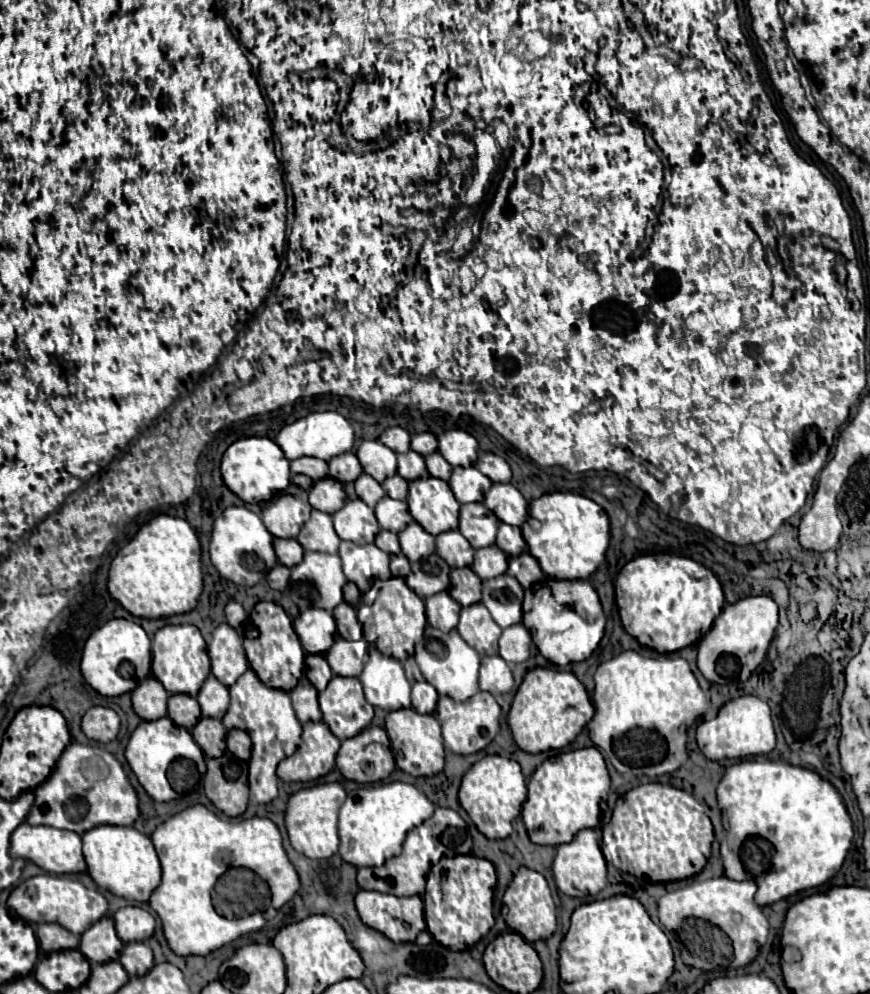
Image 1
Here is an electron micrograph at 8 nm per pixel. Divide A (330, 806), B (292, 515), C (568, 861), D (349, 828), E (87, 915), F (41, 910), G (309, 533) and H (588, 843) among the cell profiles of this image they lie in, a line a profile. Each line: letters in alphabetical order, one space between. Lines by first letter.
A
B
C H
D
E F
G

